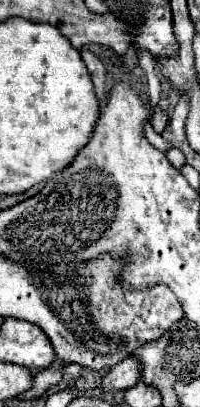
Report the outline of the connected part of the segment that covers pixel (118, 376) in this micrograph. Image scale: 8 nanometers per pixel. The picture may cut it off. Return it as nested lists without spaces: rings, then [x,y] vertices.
[[[129,355],[105,375],[101,389],[103,391],[117,391],[117,389],[125,391],[137,385],[139,379],[141,379],[141,365],[137,365],[137,361],[133,361],[133,355]]]

